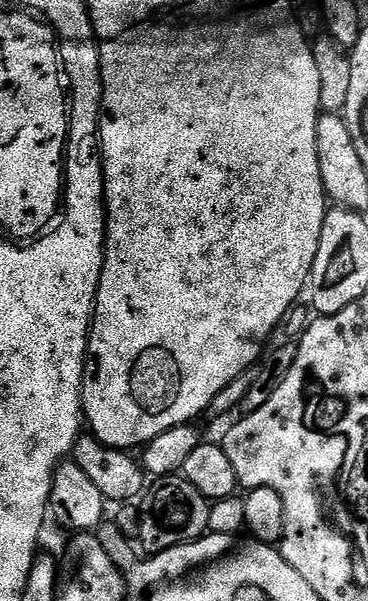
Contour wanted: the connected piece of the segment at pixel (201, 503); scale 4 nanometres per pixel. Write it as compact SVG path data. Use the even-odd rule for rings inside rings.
M179 473L162 478L155 478L145 488L140 499L138 512L140 513L140 533L137 542L147 556L159 555L173 547L185 543L195 543L209 532L209 513L212 503L188 481L186 476Z

